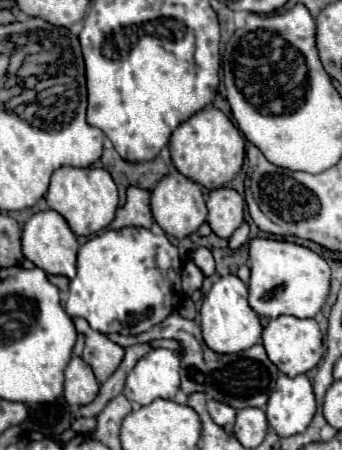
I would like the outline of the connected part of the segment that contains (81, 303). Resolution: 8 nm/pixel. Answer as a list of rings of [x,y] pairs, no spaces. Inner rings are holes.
[[[144,227],[106,231],[86,241],[78,251],[78,275],[70,283],[66,313],[84,317],[100,333],[136,335],[164,321],[182,301],[182,257],[168,237]]]

